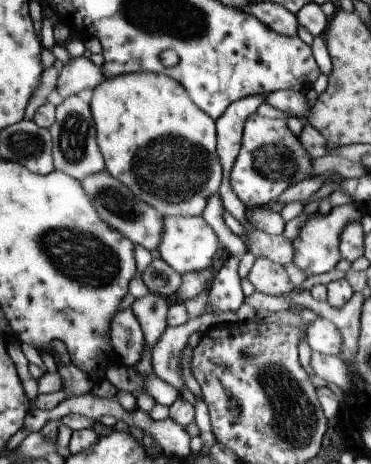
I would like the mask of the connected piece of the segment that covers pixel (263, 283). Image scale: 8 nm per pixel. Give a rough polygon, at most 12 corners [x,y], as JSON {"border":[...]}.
{"border":[[256,259],[247,278],[273,296],[295,289],[286,266]]}

